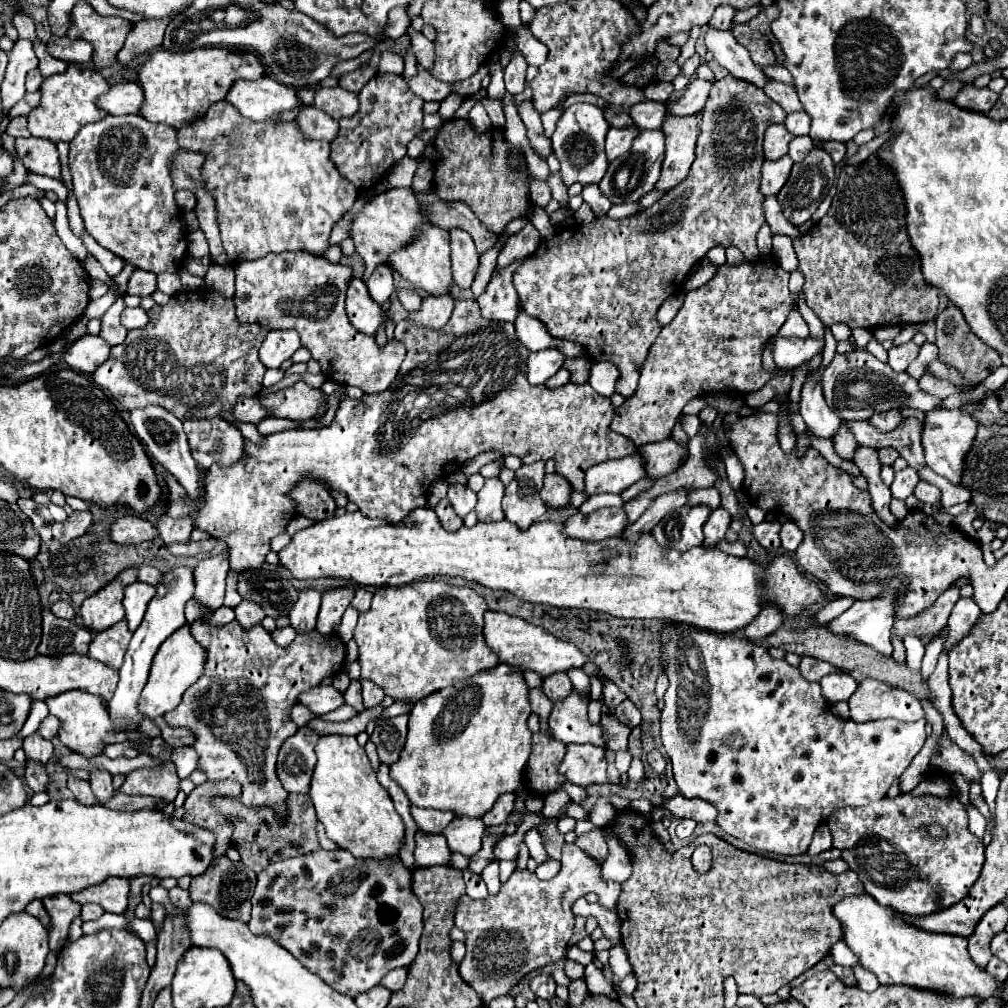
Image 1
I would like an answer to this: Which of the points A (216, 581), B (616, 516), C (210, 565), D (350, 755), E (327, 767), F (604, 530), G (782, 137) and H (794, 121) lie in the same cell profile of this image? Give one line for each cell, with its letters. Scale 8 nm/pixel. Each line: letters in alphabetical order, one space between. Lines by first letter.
A C
B F
D E
G
H

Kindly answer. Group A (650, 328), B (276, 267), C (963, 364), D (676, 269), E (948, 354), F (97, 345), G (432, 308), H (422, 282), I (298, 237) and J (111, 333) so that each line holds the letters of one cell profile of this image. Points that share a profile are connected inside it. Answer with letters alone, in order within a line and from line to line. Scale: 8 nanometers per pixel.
A D
B
C E
F
G
H
I
J

